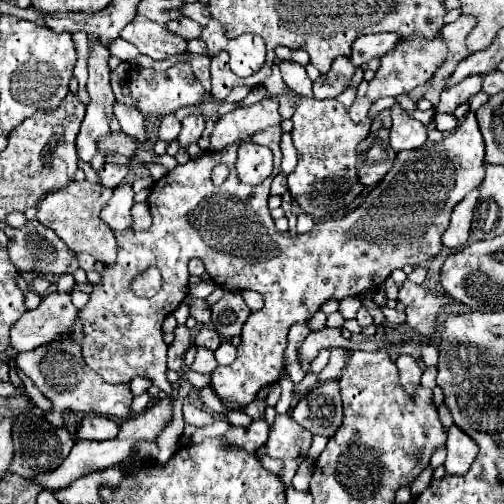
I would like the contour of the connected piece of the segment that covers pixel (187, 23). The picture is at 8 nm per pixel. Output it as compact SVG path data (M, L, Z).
M182 16L180 20L172 20L166 24L166 30L176 34L176 36L182 36L184 40L192 40L192 38L200 38L202 34L202 26L186 16Z

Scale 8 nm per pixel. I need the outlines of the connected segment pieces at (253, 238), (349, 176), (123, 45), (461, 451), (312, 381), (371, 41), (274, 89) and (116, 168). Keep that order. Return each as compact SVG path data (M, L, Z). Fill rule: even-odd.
M470 110L460 126L440 142L426 140L420 150L400 152L394 160L394 166L384 176L384 180L372 188L366 200L340 220L328 220L314 224L314 228L306 234L286 234L286 232L272 232L274 220L268 210L268 196L270 196L270 182L280 172L282 152L280 152L280 136L282 128L270 126L268 130L256 132L250 140L254 144L268 146L274 150L274 174L266 178L260 186L246 186L238 180L234 160L238 142L228 146L228 150L220 152L202 152L198 158L188 160L186 164L178 164L166 176L156 180L150 188L148 206L152 212L152 226L142 232L124 230L116 232L118 242L118 256L112 266L104 266L100 274L100 284L94 286L88 304L78 312L78 320L82 322L82 356L84 362L98 372L104 382L108 384L124 384L136 376L150 378L156 386L171 397L172 384L166 376L168 345L162 340L162 322L168 314L172 314L188 292L188 262L192 258L202 258L206 262L206 272L210 278L224 290L256 290L264 296L264 308L252 314L244 328L242 328L242 344L238 346L238 356L230 366L220 366L212 372L212 390L222 398L226 410L240 410L248 406L256 394L278 382L284 374L284 350L286 350L286 336L292 324L308 324L310 318L322 308L324 302L330 298L344 300L348 296L362 296L366 290L378 290L382 282L392 274L396 268L404 268L406 264L420 266L426 260L434 258L442 250L442 234L448 228L452 208L462 202L462 198L480 186L484 180L484 140L478 130L478 122L474 112ZM216 164L224 164L230 174L222 186L214 186L212 182L212 168ZM156 266L162 272L162 290L152 298L136 298L130 290L130 282L142 270Z
M300 98L292 116L292 138L298 150L298 166L288 176L288 190L300 208L316 220L328 218L348 208L362 192L364 186L356 178L356 146L368 136L370 122L354 124L346 108L338 100Z
M116 38L116 42L112 42L110 52L112 52L112 56L120 58L122 62L130 62L132 58L136 58L136 56L140 54L140 52L136 50L136 46L134 46L134 44L130 44L130 42L122 40L122 38Z
M456 424L450 426L448 430L446 450L448 450L448 456L446 456L444 468L448 474L464 474L472 466L478 454L476 442L468 438L468 434L464 434Z
M306 374L303 380L295 385L293 392L306 392L318 386L317 374Z
M366 34L360 36L354 44L352 44L352 54L350 54L350 62L354 66L364 66L366 62L370 62L372 58L382 58L384 54L388 54L398 42L396 34Z
M276 64L272 66L272 74L262 82L262 86L264 86L270 94L282 94L282 92L288 90L286 84L284 84L284 80L282 80L282 76L280 76L280 70L278 70Z
M106 164L106 188L116 188L128 176L128 166Z

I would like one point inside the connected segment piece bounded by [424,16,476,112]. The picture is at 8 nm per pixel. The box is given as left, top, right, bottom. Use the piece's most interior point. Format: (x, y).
(455, 34)

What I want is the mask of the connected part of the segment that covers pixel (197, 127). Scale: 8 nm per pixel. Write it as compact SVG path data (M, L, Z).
M188 116L182 120L182 132L178 136L180 146L186 148L192 142L198 142L200 134L204 132L204 118L202 116Z

